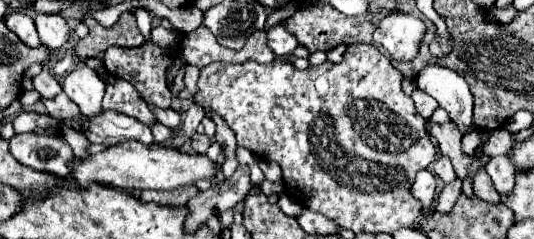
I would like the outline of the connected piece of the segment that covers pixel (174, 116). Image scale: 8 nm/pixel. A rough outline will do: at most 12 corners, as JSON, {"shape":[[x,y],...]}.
{"shape":[[147,99],[147,107],[161,125],[177,129],[181,115],[173,109],[159,109]]}

